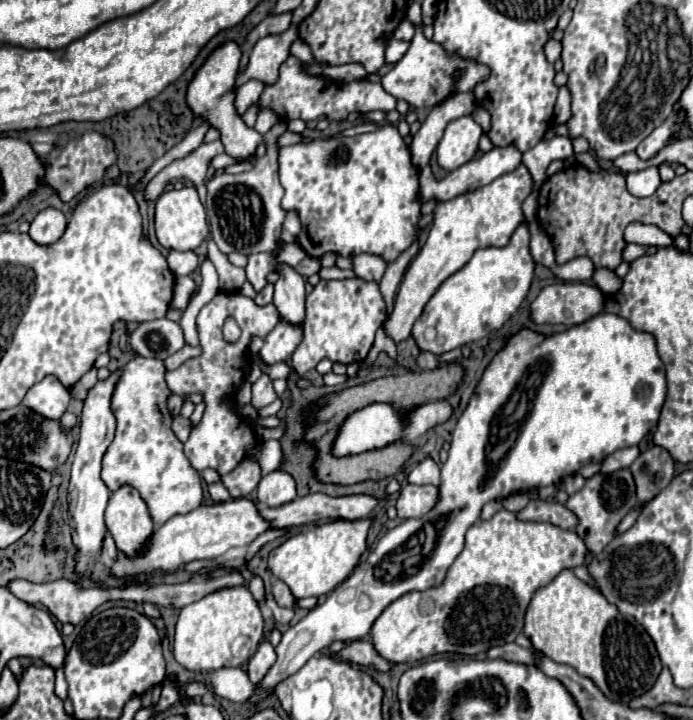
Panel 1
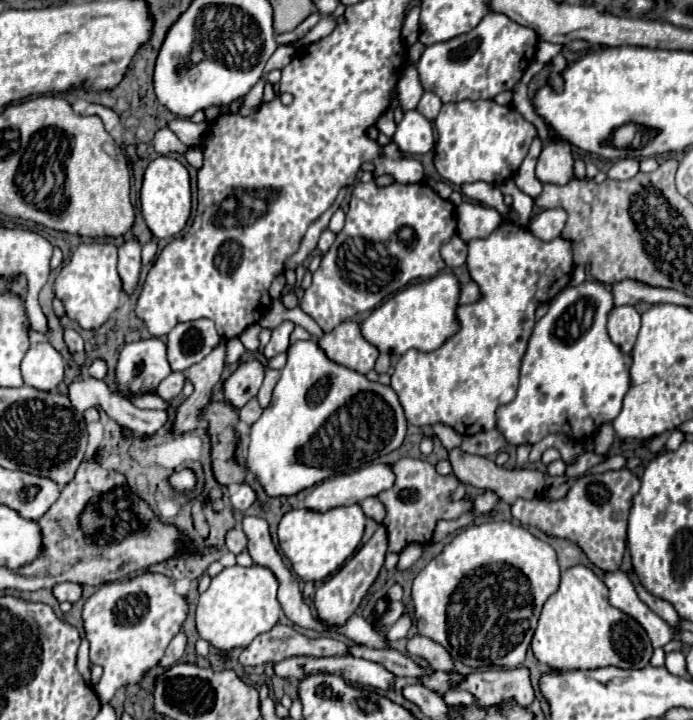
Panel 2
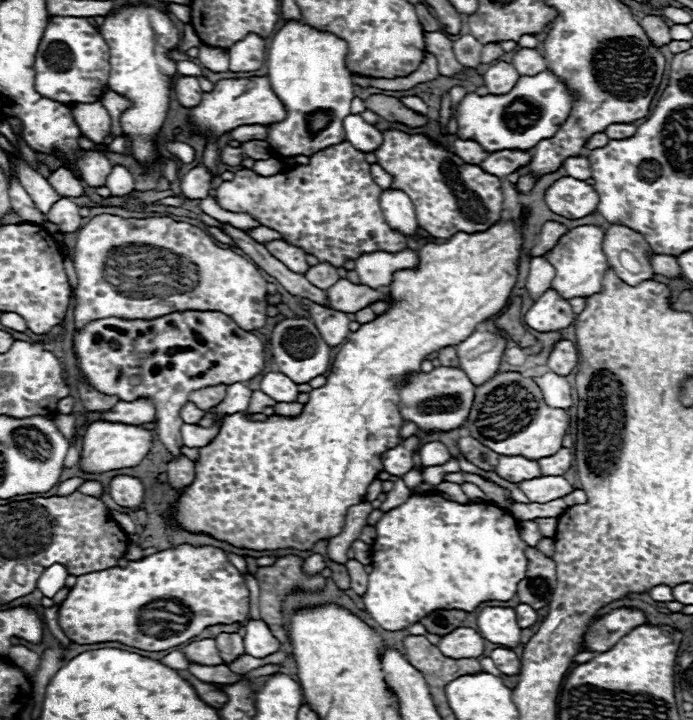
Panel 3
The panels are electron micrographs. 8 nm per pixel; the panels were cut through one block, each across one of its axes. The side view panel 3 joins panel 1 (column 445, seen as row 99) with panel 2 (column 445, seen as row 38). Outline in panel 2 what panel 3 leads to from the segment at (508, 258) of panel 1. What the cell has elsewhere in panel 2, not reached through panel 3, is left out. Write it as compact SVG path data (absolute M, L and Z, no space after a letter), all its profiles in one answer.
M440 272L428 280L412 284L380 304L364 322L362 334L368 342L378 346L380 352L388 354L404 354L410 348L420 352L438 350L448 338L452 338L458 330L458 296L460 296L460 282L452 272Z

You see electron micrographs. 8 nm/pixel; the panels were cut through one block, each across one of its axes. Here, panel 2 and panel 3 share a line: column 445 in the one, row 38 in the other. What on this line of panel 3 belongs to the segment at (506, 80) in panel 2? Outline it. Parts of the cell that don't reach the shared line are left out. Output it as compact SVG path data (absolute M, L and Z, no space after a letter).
M50 16L48 28L40 40L36 54L36 84L38 92L44 98L72 104L90 104L98 102L108 90L108 72L110 72L110 50L104 38L86 18L72 16Z

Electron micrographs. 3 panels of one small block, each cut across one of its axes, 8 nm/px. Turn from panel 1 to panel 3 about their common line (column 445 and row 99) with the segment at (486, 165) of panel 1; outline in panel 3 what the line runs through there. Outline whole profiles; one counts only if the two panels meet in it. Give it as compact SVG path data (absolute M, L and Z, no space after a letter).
M178 76L174 92L176 92L178 102L182 106L186 106L186 108L196 106L200 102L200 98L202 98L202 90L200 90L198 78L194 78L194 76Z

